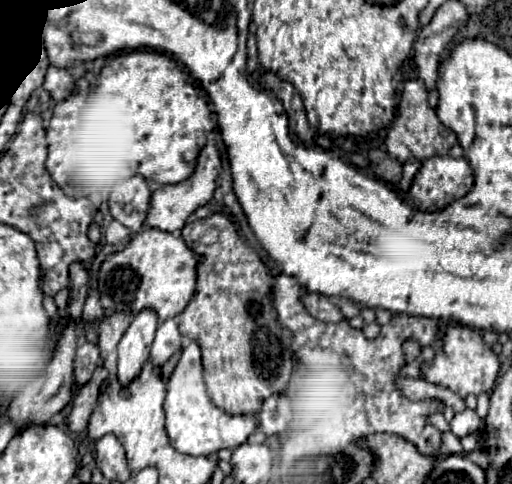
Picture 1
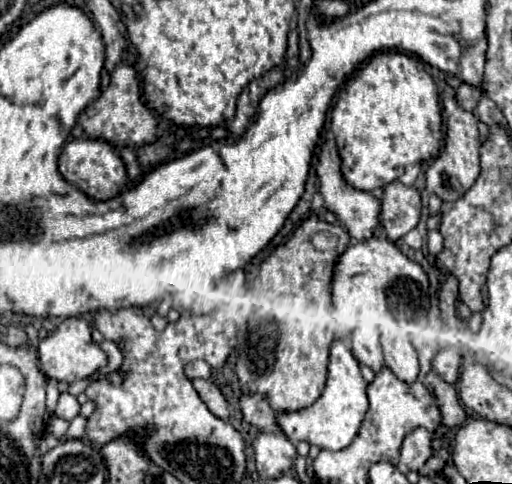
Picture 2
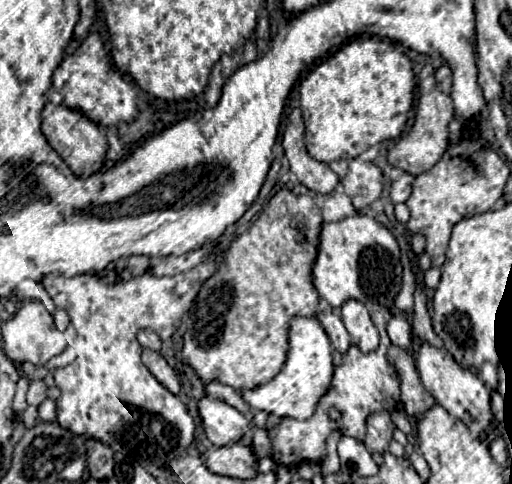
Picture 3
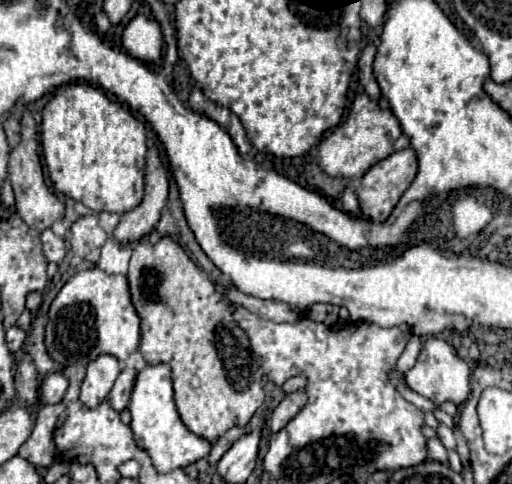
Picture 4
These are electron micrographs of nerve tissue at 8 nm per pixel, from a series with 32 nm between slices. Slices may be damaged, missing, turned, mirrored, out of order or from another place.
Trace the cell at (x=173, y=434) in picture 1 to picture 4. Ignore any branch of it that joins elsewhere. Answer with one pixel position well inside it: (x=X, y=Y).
(x=154, y=423)

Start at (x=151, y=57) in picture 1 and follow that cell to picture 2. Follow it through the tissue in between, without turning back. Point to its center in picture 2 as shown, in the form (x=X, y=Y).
(x=390, y=118)

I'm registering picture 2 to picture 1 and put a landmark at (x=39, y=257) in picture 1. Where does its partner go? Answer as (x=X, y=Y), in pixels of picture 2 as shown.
(x=487, y=273)

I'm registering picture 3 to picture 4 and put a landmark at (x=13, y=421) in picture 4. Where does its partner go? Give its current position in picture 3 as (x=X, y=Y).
(x=433, y=364)

